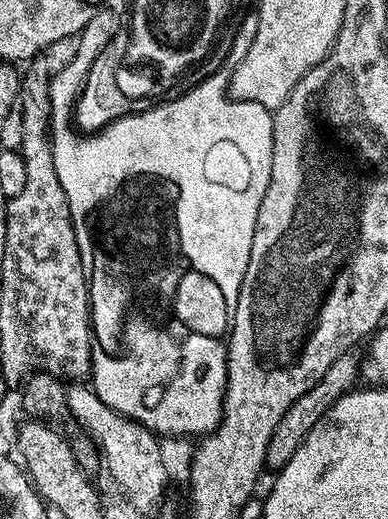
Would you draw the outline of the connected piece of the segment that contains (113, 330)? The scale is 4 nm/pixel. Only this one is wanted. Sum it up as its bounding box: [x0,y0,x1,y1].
[49,18,273,438]

